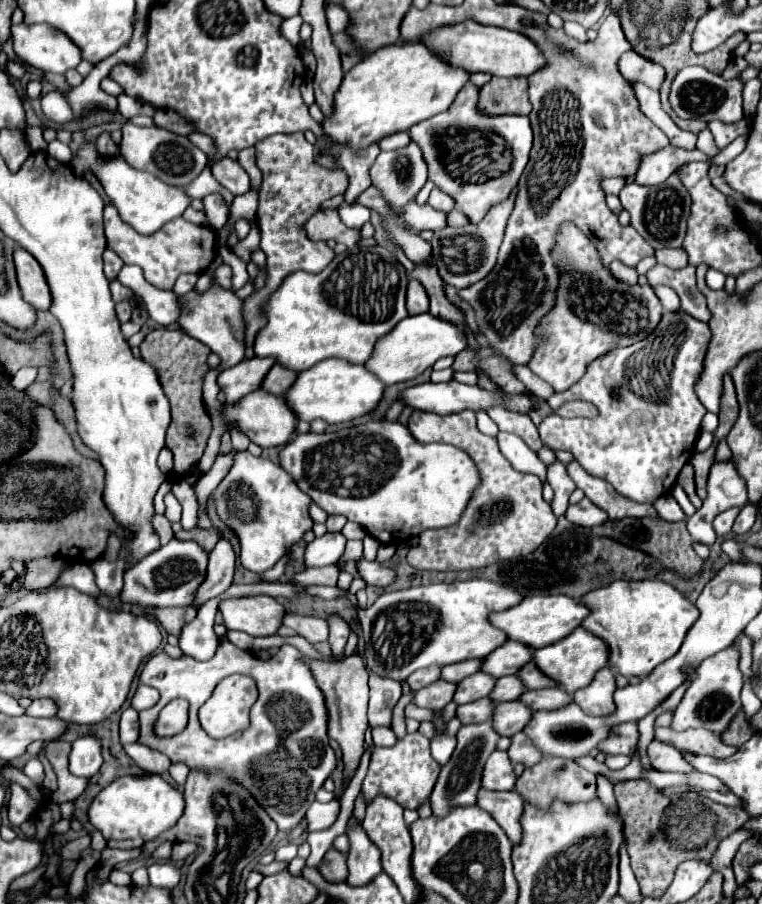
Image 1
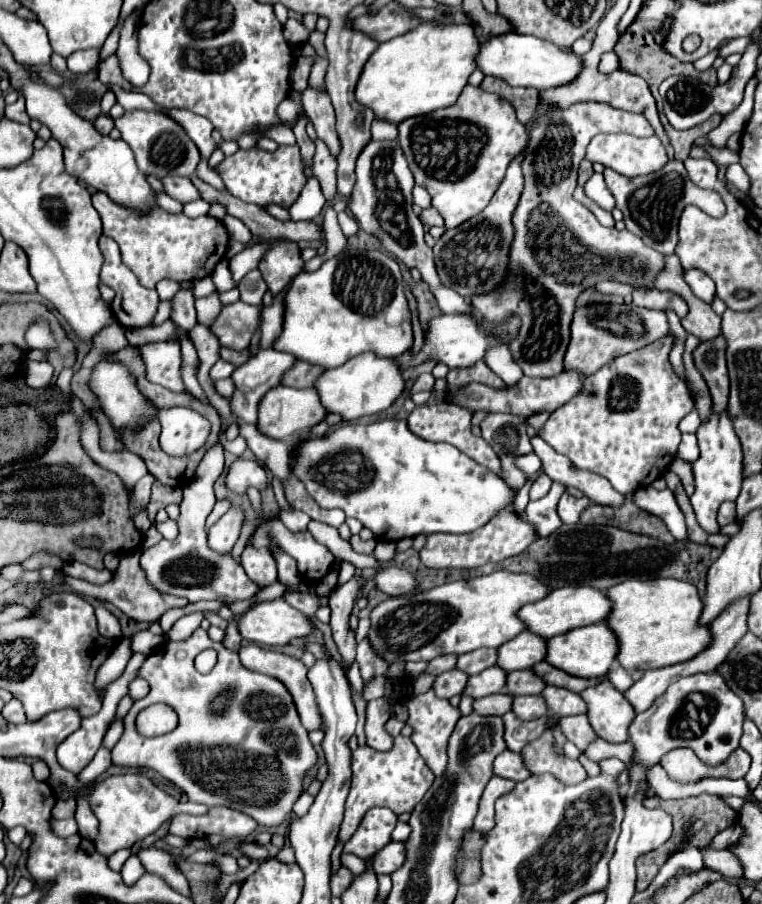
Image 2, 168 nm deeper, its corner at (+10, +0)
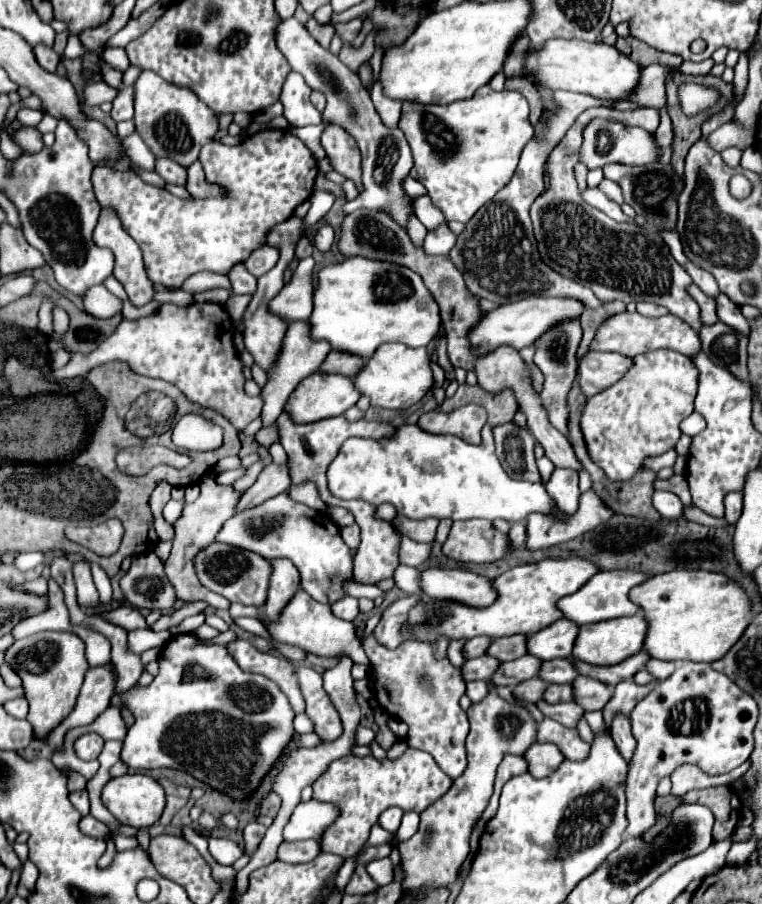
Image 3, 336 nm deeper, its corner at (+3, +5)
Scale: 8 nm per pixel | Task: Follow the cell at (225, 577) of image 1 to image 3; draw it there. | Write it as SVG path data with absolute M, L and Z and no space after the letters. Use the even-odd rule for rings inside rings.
M288 461L284 465L270 463L260 473L258 481L244 493L244 497L238 503L236 511L242 511L242 507L256 507L258 503L270 499L270 495L278 495L282 491L288 491L290 487L290 465Z

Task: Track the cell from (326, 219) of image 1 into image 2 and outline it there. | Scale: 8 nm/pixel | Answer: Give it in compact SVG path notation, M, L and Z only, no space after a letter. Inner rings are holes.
M195 174L191 176L191 180L201 190L203 200L207 200L207 202L219 200L227 208L227 214L239 218L251 230L251 234L259 236L261 240L291 240L291 242L309 240L309 242L317 242L317 240L323 240L323 236L325 236L323 226L317 222L293 222L293 220L283 222L283 220L277 220L271 214L267 214L257 204L241 202L239 198L231 196L229 192L217 192L215 188L205 184Z

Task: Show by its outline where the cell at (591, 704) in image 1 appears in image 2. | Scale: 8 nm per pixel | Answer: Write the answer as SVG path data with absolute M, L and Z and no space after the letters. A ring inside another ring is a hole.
M601 680L599 684L585 688L581 698L587 704L587 718L591 726L603 740L625 742L629 738L627 728L631 726L635 712L609 680Z

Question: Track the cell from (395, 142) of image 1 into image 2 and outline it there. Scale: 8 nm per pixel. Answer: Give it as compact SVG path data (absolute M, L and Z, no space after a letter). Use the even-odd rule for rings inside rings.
M373 120L371 134L373 140L397 140L397 124L387 124L385 120Z

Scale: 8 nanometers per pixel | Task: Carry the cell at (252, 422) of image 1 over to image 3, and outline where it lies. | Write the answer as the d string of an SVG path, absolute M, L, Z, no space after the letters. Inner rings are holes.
M314 373L308 379L302 379L302 383L298 383L286 407L290 407L290 413L300 423L314 423L314 419L328 419L334 415L342 415L346 409L354 407L360 397L362 393L356 389L350 377L336 375L336 373Z

